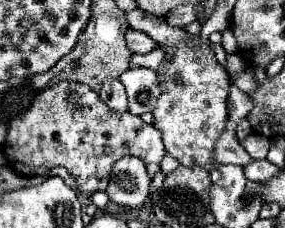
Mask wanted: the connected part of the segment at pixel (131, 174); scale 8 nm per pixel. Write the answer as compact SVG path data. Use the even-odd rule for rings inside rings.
M123 156L113 164L107 196L111 202L125 208L141 208L149 198L151 178L141 158Z

